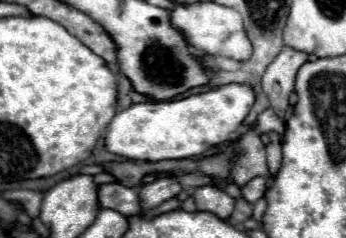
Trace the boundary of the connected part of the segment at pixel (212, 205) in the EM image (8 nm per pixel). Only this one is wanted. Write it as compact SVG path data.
M202 186L196 188L194 192L194 200L198 210L202 212L212 212L214 216L228 220L230 214L234 212L234 198L230 194L226 194L224 190L216 188L216 186Z

